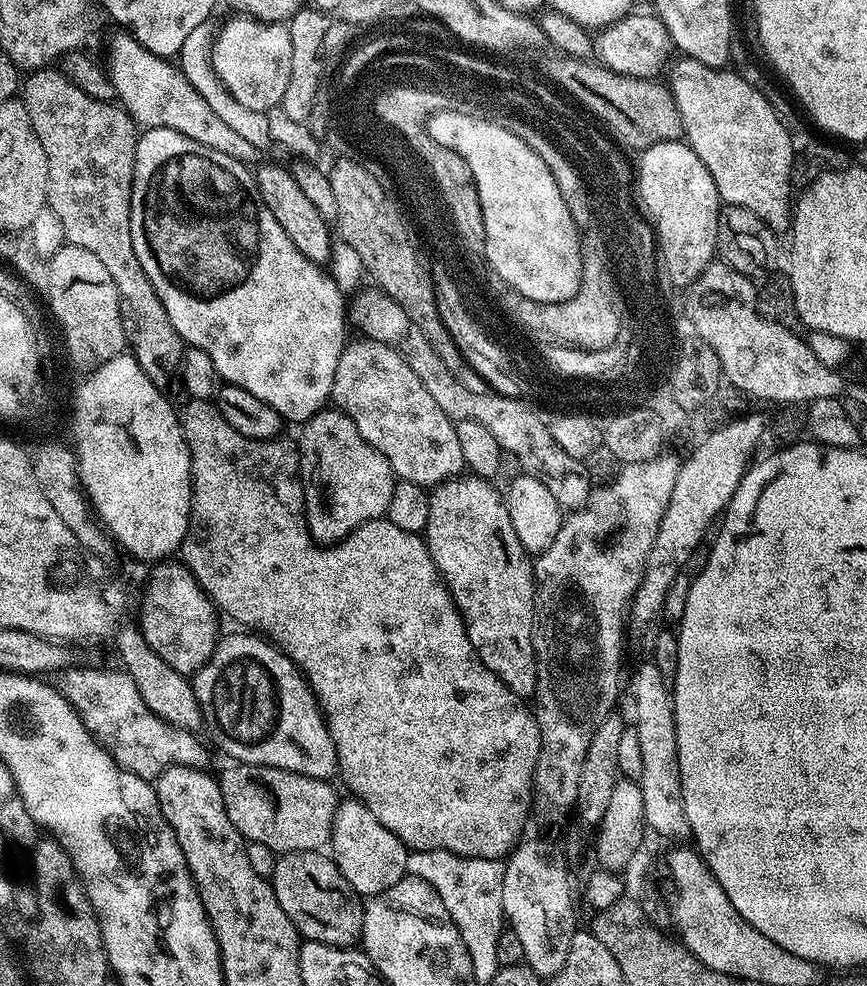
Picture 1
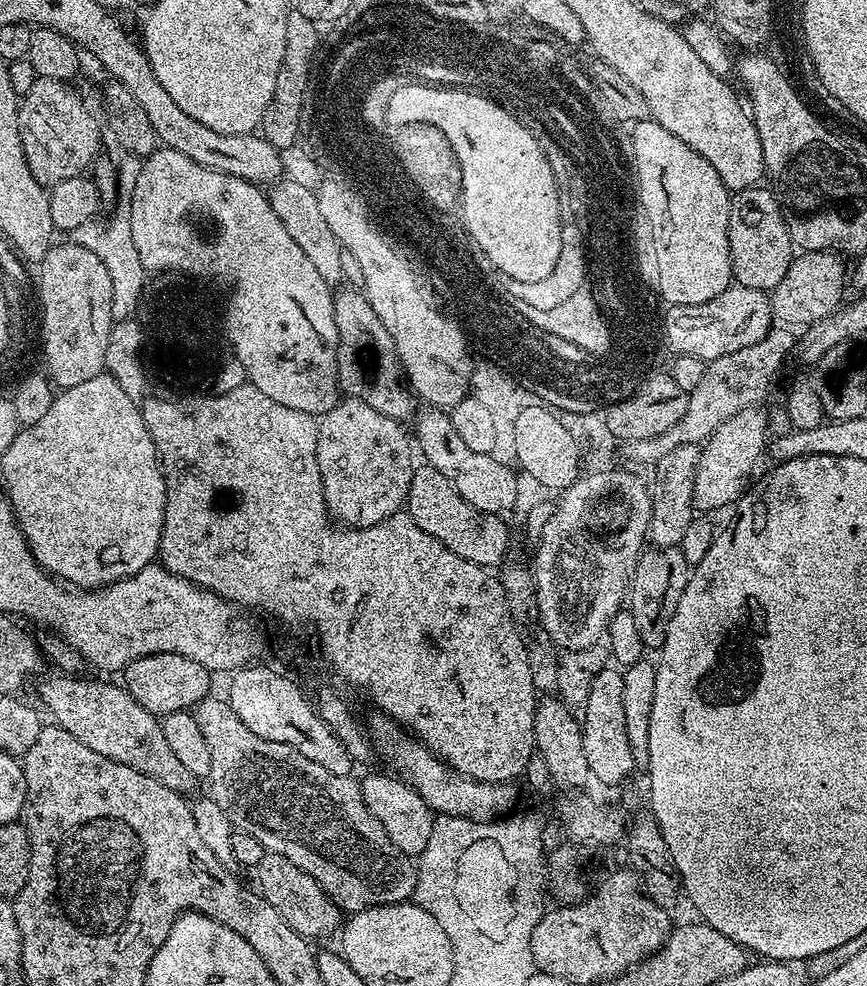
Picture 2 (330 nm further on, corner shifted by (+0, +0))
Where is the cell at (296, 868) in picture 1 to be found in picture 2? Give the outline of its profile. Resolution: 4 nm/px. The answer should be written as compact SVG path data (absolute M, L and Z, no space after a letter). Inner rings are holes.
M265 852L262 862L258 862L254 870L254 876L260 883L258 885L260 895L266 898L266 902L270 902L270 906L274 906L274 910L278 910L278 914L282 914L282 918L286 918L286 923L299 936L317 942L316 940L330 935L332 931L335 933L341 927L340 907L328 897L326 890L322 890L318 882L314 882L314 878L310 878L310 874L306 874L306 870L294 866L290 858L282 854Z

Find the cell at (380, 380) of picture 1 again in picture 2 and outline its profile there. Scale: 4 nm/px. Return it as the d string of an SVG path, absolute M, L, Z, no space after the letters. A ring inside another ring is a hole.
M424 406L421 407L421 409L422 410L420 412L420 417L418 417L419 412L418 415L415 417L415 420L417 420L416 432L414 428L414 440L415 443L418 445L419 455L420 452L422 455L424 455L423 459L426 461L426 463L428 463L431 468L436 468L438 470L438 474L446 474L446 478L450 478L450 482L458 490L458 494L462 494L462 498L466 498L466 502L470 502L470 506L474 506L475 508L477 508L478 510L482 510L483 512L495 512L497 514L504 514L504 511L506 511L507 508L514 507L516 504L516 476L514 474L515 471L513 471L511 467L496 462L494 458L489 456L489 454L474 454L474 450L470 450L470 446L466 446L462 443L462 438L458 438L458 433L455 432L454 426L452 425L452 417L447 411L433 408L431 406Z

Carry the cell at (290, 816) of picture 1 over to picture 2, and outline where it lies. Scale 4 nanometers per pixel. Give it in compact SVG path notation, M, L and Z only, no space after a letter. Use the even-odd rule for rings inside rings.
M56 674L60 676L52 676L40 688L40 700L48 707L48 712L52 715L51 719L62 730L66 730L70 734L74 734L74 738L78 738L78 742L82 742L82 746L90 746L90 750L94 750L94 754L102 754L102 758L110 758L119 764L130 766L134 770L138 770L142 774L146 774L150 778L154 778L158 782L162 782L162 786L170 786L170 790L181 794L189 794L196 788L198 777L190 774L190 770L186 770L186 766L182 766L182 762L178 762L174 750L170 750L166 738L160 729L160 720L150 710L146 710L137 702L128 689L116 684L103 684L100 680L75 680L77 677L72 674Z

